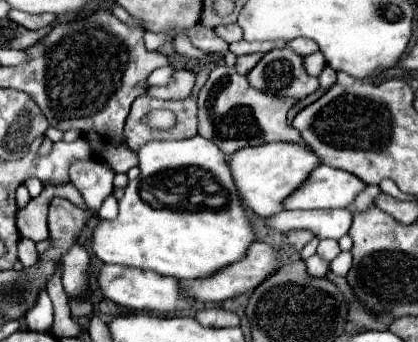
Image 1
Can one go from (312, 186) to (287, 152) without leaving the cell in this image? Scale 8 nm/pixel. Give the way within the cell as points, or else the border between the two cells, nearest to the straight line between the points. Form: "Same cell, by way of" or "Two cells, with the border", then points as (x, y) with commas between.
Two cells, with the border (284, 210), (282, 206), (283, 201), (295, 189), (298, 189), (298, 186), (301, 186), (301, 183), (313, 172), (313, 169), (320, 164)

